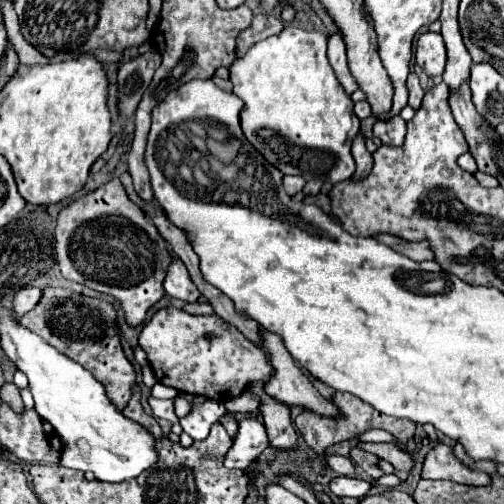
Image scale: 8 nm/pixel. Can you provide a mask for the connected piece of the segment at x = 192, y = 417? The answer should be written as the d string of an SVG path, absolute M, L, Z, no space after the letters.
M206 399L202 405L194 405L192 413L184 419L180 419L180 425L184 433L188 433L194 441L202 441L210 433L210 425L218 421L226 413L224 405L220 401Z

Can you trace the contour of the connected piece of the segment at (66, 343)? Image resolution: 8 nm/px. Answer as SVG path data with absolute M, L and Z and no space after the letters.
M48 287L44 289L44 297L38 303L38 309L26 313L26 317L20 319L20 325L40 335L48 345L52 345L72 361L86 367L98 381L106 385L110 399L120 409L126 407L132 397L132 387L136 385L136 371L122 351L116 327L116 311L108 301L82 297L72 289Z

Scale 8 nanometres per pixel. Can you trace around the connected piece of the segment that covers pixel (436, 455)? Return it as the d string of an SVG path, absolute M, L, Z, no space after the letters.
M438 445L426 455L422 467L422 479L448 479L472 487L490 485L490 475L462 467L462 463L452 455L452 449L446 445Z

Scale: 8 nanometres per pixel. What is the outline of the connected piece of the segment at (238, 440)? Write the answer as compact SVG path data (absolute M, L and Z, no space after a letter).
M244 419L238 423L238 433L226 453L224 465L230 469L248 469L266 447L268 437L264 425L258 419Z

